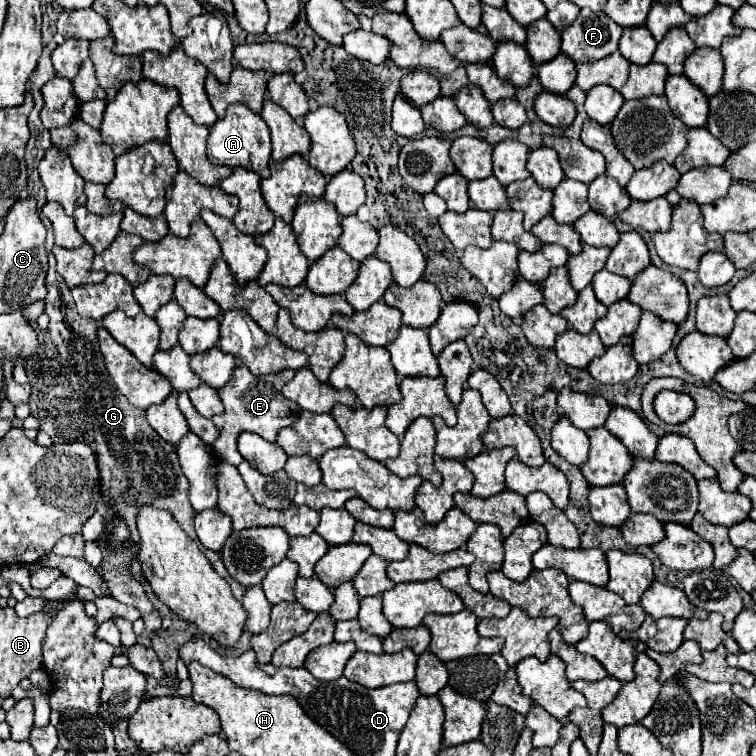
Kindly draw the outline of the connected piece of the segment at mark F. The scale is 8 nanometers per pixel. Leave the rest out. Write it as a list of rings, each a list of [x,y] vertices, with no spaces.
[[[582,9],[578,19],[562,31],[562,53],[574,63],[604,59],[618,51],[622,29],[606,15]]]

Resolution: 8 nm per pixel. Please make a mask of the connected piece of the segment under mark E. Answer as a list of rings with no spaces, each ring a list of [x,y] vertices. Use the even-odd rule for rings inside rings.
[[[236,367],[234,371],[234,377],[226,383],[224,389],[218,389],[218,395],[224,403],[224,411],[220,415],[214,415],[212,421],[214,425],[218,427],[220,435],[218,439],[212,443],[212,453],[216,459],[220,461],[226,461],[226,463],[232,463],[234,467],[240,465],[242,461],[242,455],[238,453],[238,447],[236,447],[236,441],[240,437],[240,433],[244,431],[250,431],[250,433],[256,433],[260,437],[264,437],[266,441],[274,443],[276,441],[276,435],[280,429],[292,425],[298,415],[300,415],[300,409],[282,397],[280,389],[294,377],[294,371],[282,371],[280,375],[264,375],[264,377],[254,377],[248,367]]]

